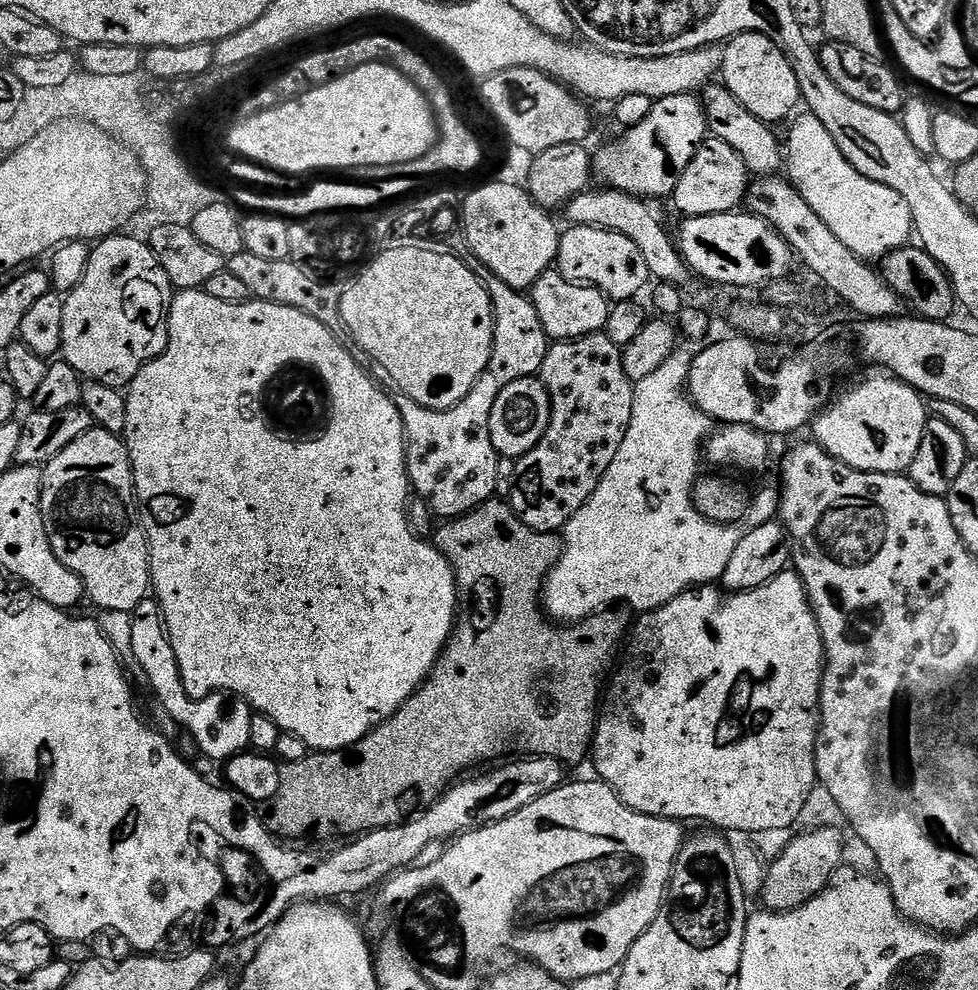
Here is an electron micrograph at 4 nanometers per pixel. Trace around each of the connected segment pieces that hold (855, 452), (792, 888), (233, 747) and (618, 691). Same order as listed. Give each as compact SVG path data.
M891 374L872 376L861 382L857 388L844 392L836 401L829 403L810 425L811 439L825 448L834 458L838 458L846 466L863 472L881 472L882 474L904 474L914 462L914 454L918 454L918 446L922 446L922 434L930 419L930 408L925 397L906 382L902 382Z
M839 827L814 829L796 836L786 850L768 869L765 884L759 899L770 912L789 912L801 908L810 898L814 898L830 882L837 868L841 867L844 856L844 836Z
M154 598L143 600L131 613L131 649L134 663L145 671L147 687L152 687L158 703L164 712L180 728L192 735L194 743L204 756L212 760L227 762L233 756L241 755L250 745L250 722L254 715L250 705L240 696L226 692L215 692L201 700L192 700L182 686L182 674L178 658L174 658L174 646L170 646L168 631L164 628L164 617L160 614L160 604Z
M785 570L754 590L731 594L725 594L716 586L697 586L678 594L678 598L666 602L661 608L643 613L639 619L637 624L635 621L631 625L626 651L607 685L598 712L596 732L590 749L597 777L615 790L624 805L650 817L677 822L702 820L708 823L705 825L717 831L734 834L791 826L804 807L811 788L818 783L816 731L820 729L820 683L824 673L822 634L816 615L808 605L808 595L799 576L795 571Z

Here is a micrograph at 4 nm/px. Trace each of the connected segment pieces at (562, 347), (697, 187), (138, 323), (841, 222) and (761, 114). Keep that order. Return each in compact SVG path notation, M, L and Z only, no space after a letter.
M607 331L595 332L577 340L557 340L546 354L546 362L542 362L538 378L548 388L548 397L555 417L548 424L546 434L524 456L515 461L516 477L512 480L512 497L510 503L530 526L539 532L559 533L582 510L582 506L598 490L598 482L602 482L602 474L610 470L610 462L614 462L614 454L618 454L618 446L622 446L622 438L626 438L626 430L630 426L630 410L634 410L634 383L627 377L623 369L623 351L608 337Z
M709 135L702 146L698 146L698 154L690 158L690 166L682 170L682 178L678 178L670 203L684 218L735 212L745 203L749 183L750 173L738 150L734 150L734 146L726 146L726 142L717 136Z
M117 234L99 241L92 248L90 266L82 282L73 292L67 293L62 317L60 352L62 359L85 381L104 383L108 388L127 389L128 385L152 360L157 360L168 345L168 311L172 305L174 289L166 270L152 252L151 243L135 240L128 234Z
M811 114L803 115L797 115L791 121L793 124L788 132L788 144L786 140L786 172L788 168L786 176L800 191L802 198L806 198L810 210L814 210L814 214L818 214L818 218L822 218L822 222L830 226L834 238L839 238L842 246L846 246L846 250L869 262L879 261L894 250L905 247L914 236L912 215L910 206L906 206L906 198L902 198L898 190L882 186L882 182L874 182L866 178L866 174L858 174L858 170L850 166L846 154L838 150L838 142L830 138L830 130L826 130L826 126L822 126L822 122L818 122L818 118L814 118Z
M743 32L727 41L723 49L724 57L720 67L722 83L730 90L730 94L734 94L734 98L738 98L738 102L742 102L742 106L746 106L746 110L750 110L750 114L754 114L769 126L776 126L779 120L787 121L797 111L796 107L801 107L798 74L794 74L794 66L786 58L786 54L782 54L782 50L778 50L778 46L774 46L770 38L757 32Z

